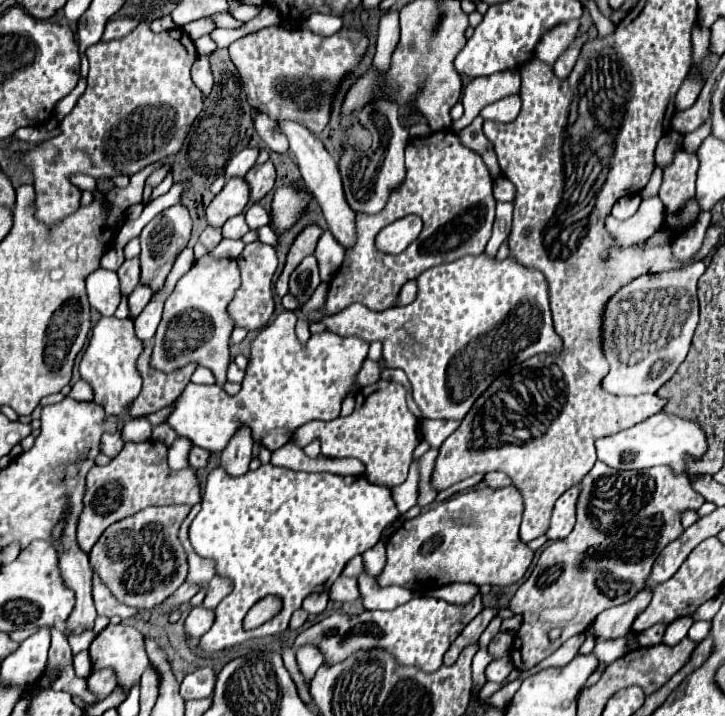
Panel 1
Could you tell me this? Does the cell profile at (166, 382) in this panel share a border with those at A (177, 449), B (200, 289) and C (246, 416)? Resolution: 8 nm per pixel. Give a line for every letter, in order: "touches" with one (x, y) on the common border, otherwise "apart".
A: apart
B: touches (166, 371)
C: touches (181, 392)

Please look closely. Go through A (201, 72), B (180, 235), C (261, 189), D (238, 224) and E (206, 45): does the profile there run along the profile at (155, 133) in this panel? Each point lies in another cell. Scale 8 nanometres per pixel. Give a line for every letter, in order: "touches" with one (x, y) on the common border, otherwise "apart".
A: touches (191, 78)
B: apart
C: apart
D: apart
E: touches (195, 48)

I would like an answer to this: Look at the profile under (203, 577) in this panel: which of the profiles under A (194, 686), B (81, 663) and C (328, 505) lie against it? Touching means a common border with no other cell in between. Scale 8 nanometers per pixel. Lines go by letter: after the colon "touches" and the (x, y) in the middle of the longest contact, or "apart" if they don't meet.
A: apart
B: apart
C: touches (193, 546)

